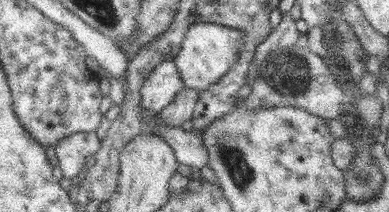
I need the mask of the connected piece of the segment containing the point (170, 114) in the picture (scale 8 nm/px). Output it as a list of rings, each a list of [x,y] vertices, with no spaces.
[[[188,87],[179,90],[169,105],[157,112],[161,124],[171,128],[179,128],[182,123],[189,121],[198,95],[199,92],[188,89]]]

